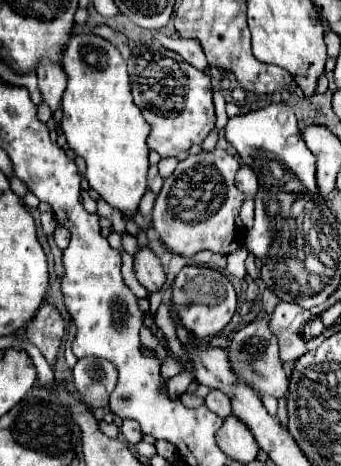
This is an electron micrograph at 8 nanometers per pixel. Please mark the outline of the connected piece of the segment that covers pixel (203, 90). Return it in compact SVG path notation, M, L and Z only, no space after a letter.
M161 44L135 46L129 58L129 78L133 100L151 126L147 146L149 150L159 152L161 158L177 156L193 144L201 144L215 128L211 78L205 72L195 70L177 52L167 50Z

